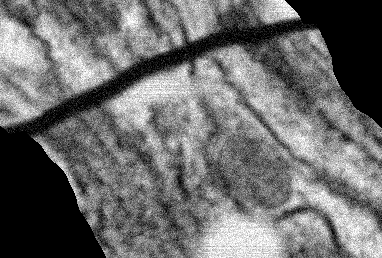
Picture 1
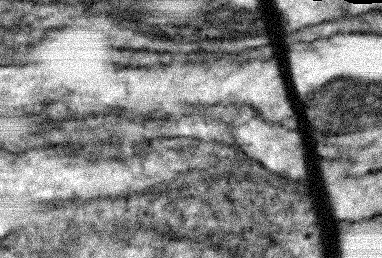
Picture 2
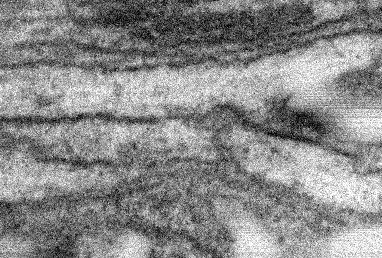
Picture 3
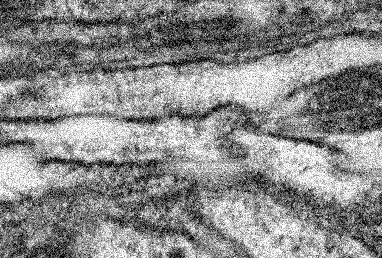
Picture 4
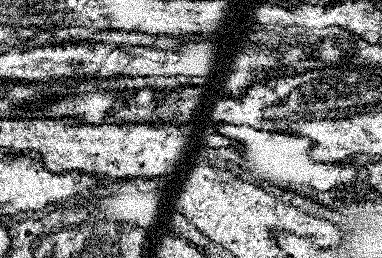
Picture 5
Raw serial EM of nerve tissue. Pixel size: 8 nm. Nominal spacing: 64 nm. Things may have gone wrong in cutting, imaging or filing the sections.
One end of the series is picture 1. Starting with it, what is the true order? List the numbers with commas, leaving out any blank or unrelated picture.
1, 2, 3, 4, 5

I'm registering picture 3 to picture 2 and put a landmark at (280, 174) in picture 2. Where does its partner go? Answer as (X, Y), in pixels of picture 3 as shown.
(255, 179)

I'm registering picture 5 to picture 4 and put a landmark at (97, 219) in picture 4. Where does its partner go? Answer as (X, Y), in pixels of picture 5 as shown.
(123, 230)

